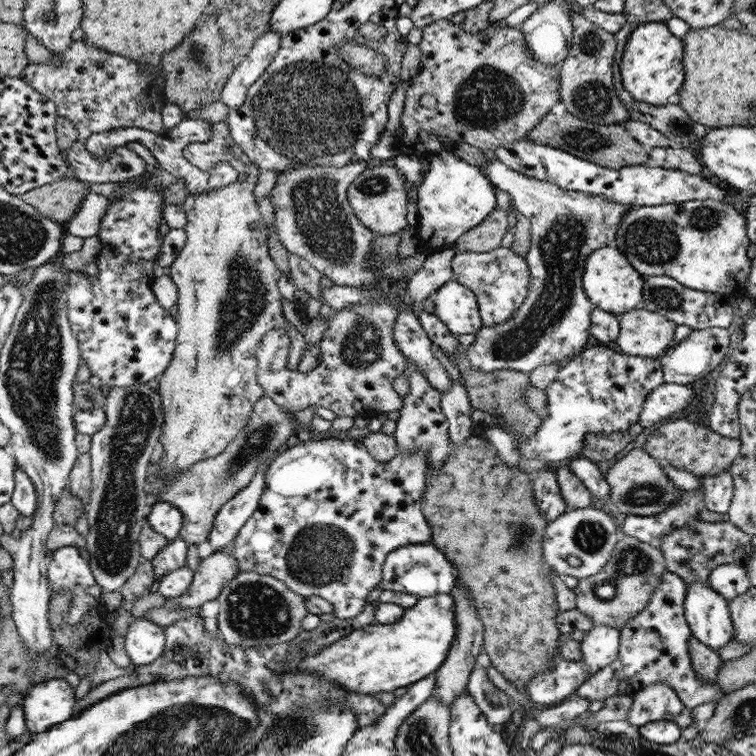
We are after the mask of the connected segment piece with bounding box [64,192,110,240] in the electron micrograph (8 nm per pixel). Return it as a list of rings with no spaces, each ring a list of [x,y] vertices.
[[[88,193],[85,196],[84,204],[78,212],[65,223],[64,233],[80,236],[85,240],[90,237],[100,236],[102,230],[102,217],[109,212],[108,196],[98,193]]]

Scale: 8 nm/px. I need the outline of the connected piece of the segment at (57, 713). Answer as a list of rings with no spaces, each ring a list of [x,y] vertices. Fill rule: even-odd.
[[[65,678],[32,686],[24,692],[22,703],[30,732],[45,733],[52,726],[68,721],[76,702],[76,690]]]

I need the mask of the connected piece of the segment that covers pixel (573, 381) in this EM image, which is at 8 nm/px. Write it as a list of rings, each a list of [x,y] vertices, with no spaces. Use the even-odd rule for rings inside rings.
[[[591,343],[582,352],[564,362],[554,382],[548,386],[547,415],[534,432],[532,438],[515,437],[520,450],[520,457],[532,459],[540,457],[542,461],[567,460],[572,456],[581,456],[588,434],[612,434],[628,430],[632,424],[640,422],[640,414],[646,396],[664,383],[664,371],[657,357],[639,357],[620,353],[613,346]]]

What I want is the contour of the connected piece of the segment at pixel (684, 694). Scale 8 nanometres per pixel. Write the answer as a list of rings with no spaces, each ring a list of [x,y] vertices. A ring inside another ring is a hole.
[[[670,571],[662,573],[660,584],[654,588],[645,610],[634,616],[621,629],[617,659],[580,685],[576,692],[580,698],[588,698],[594,702],[612,696],[632,697],[634,693],[656,681],[670,683],[670,687],[676,691],[682,704],[689,709],[696,708],[706,701],[718,702],[720,697],[726,694],[722,692],[717,680],[708,684],[700,680],[694,672],[688,647],[688,638],[693,634],[683,610],[687,585],[676,573]]]

